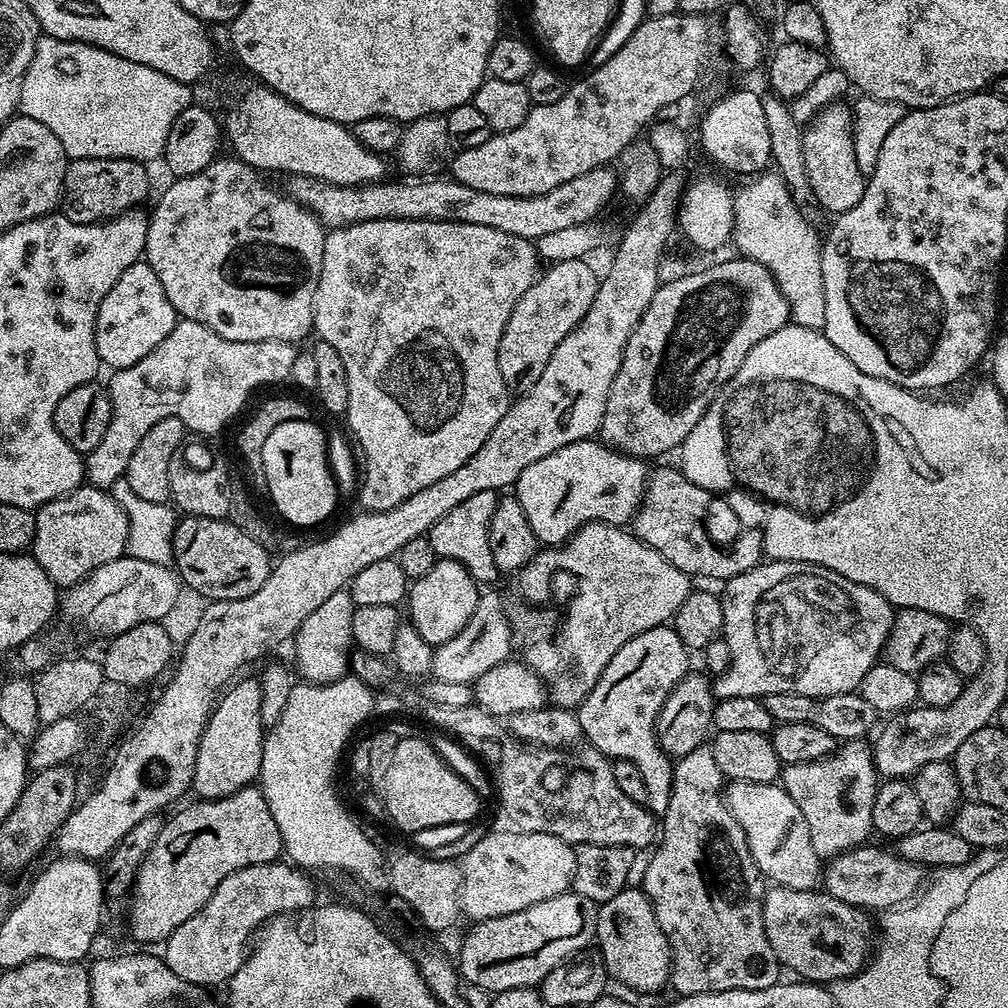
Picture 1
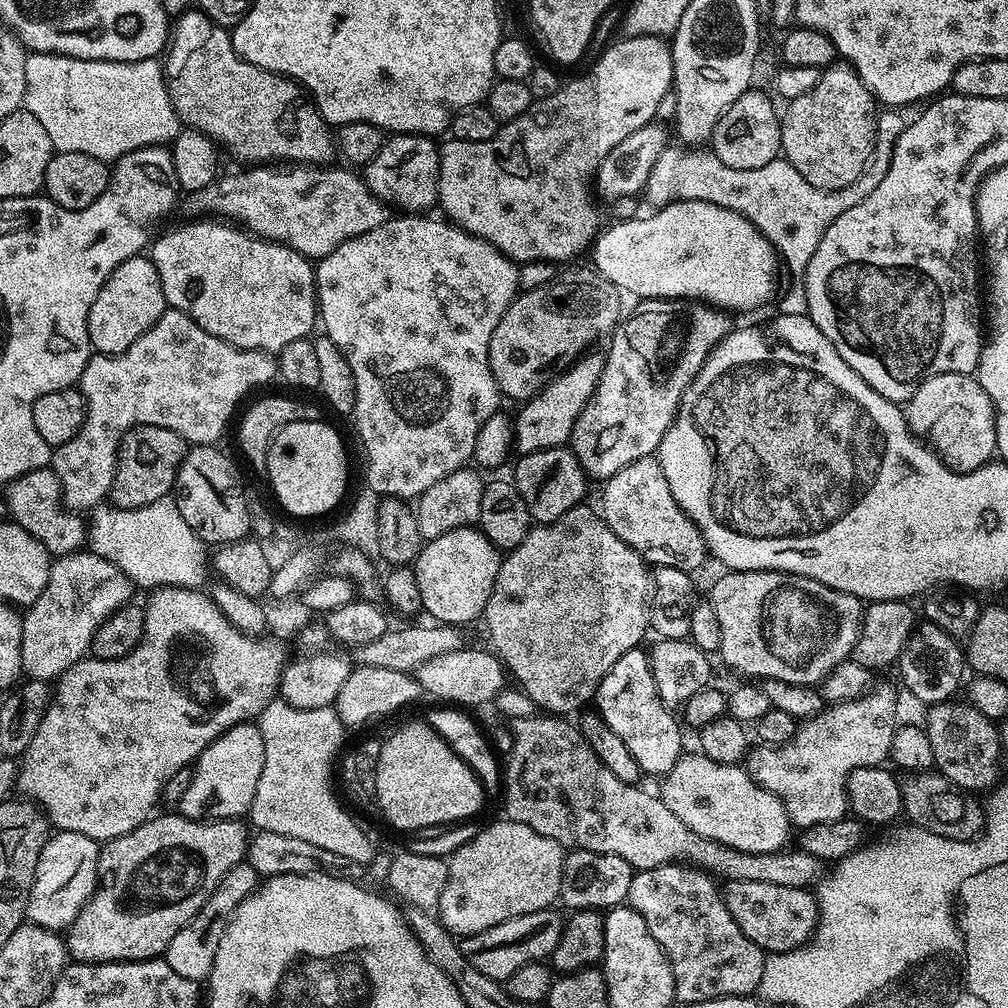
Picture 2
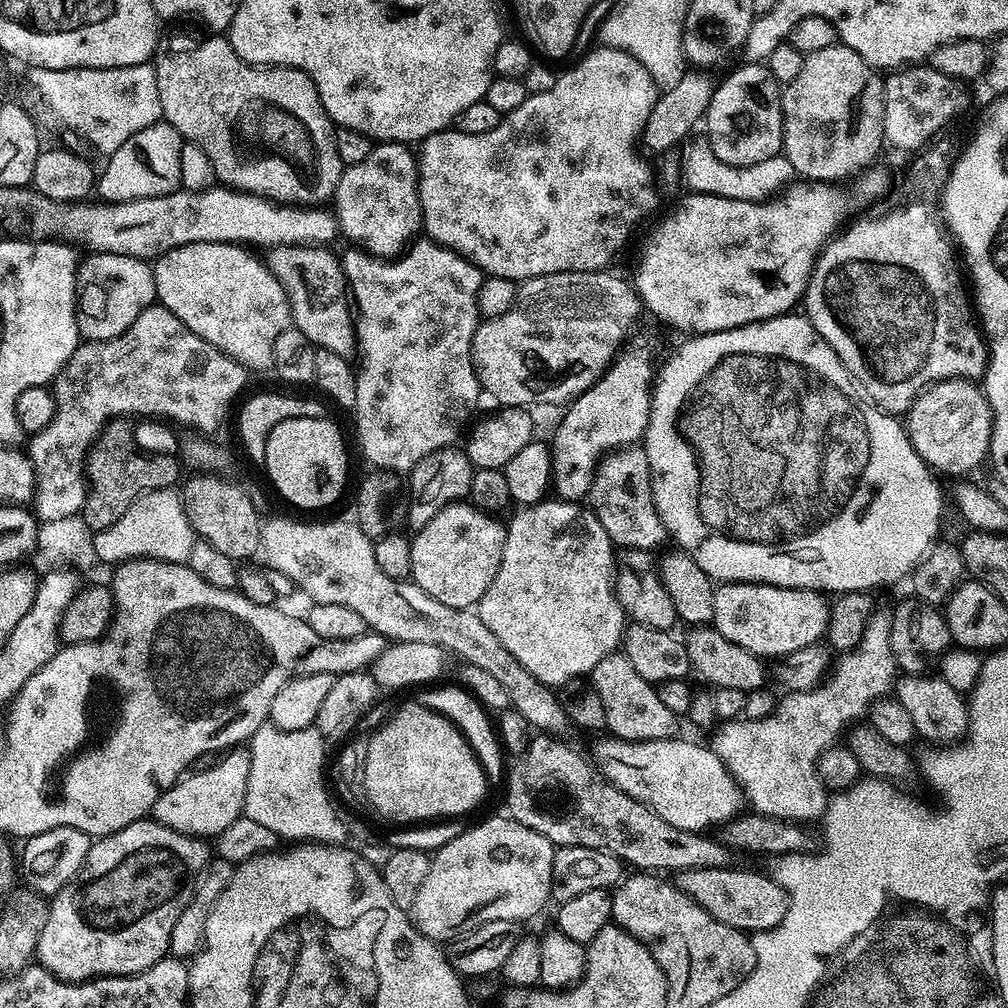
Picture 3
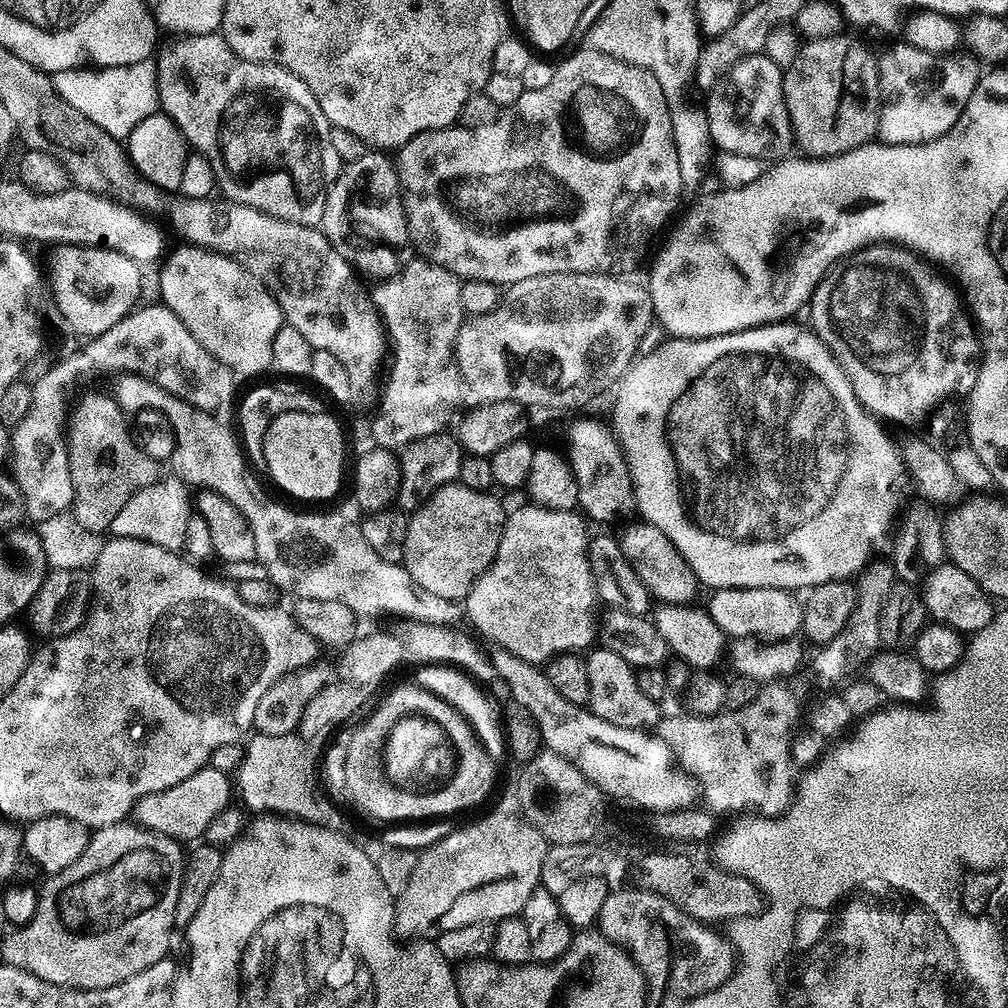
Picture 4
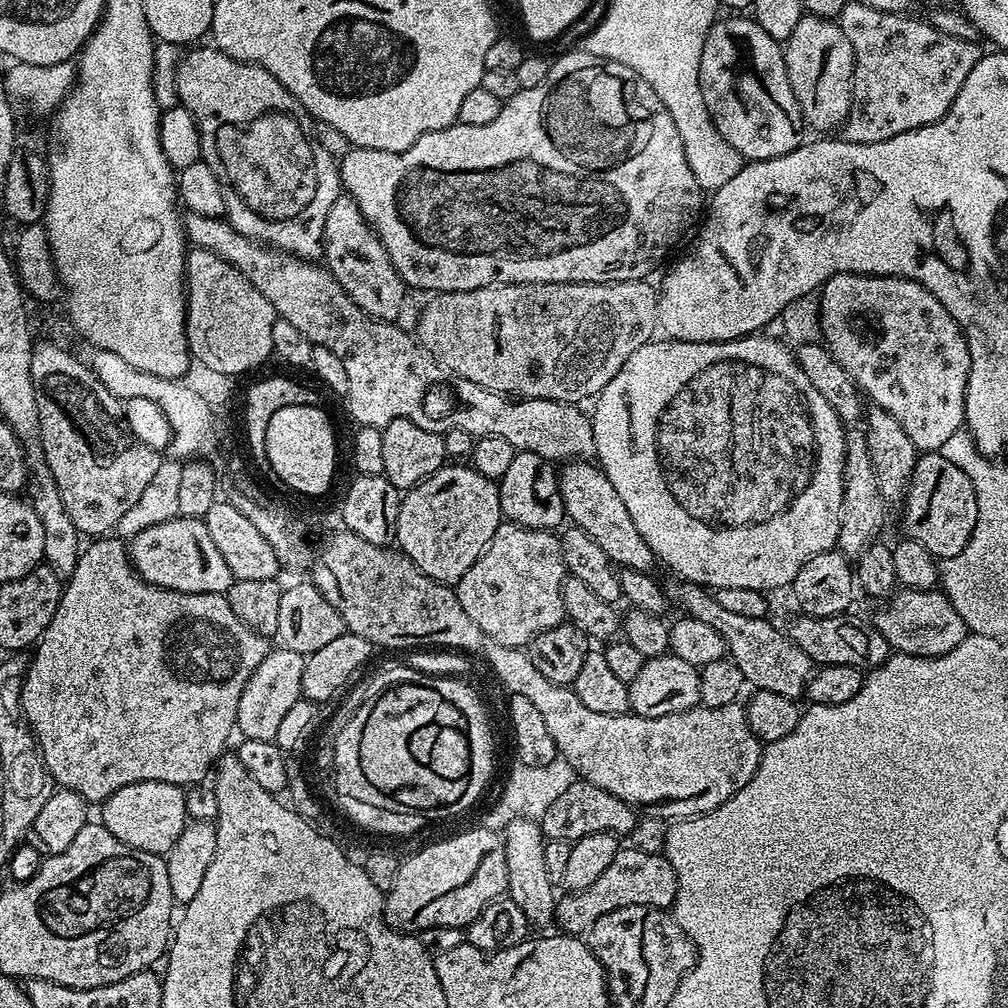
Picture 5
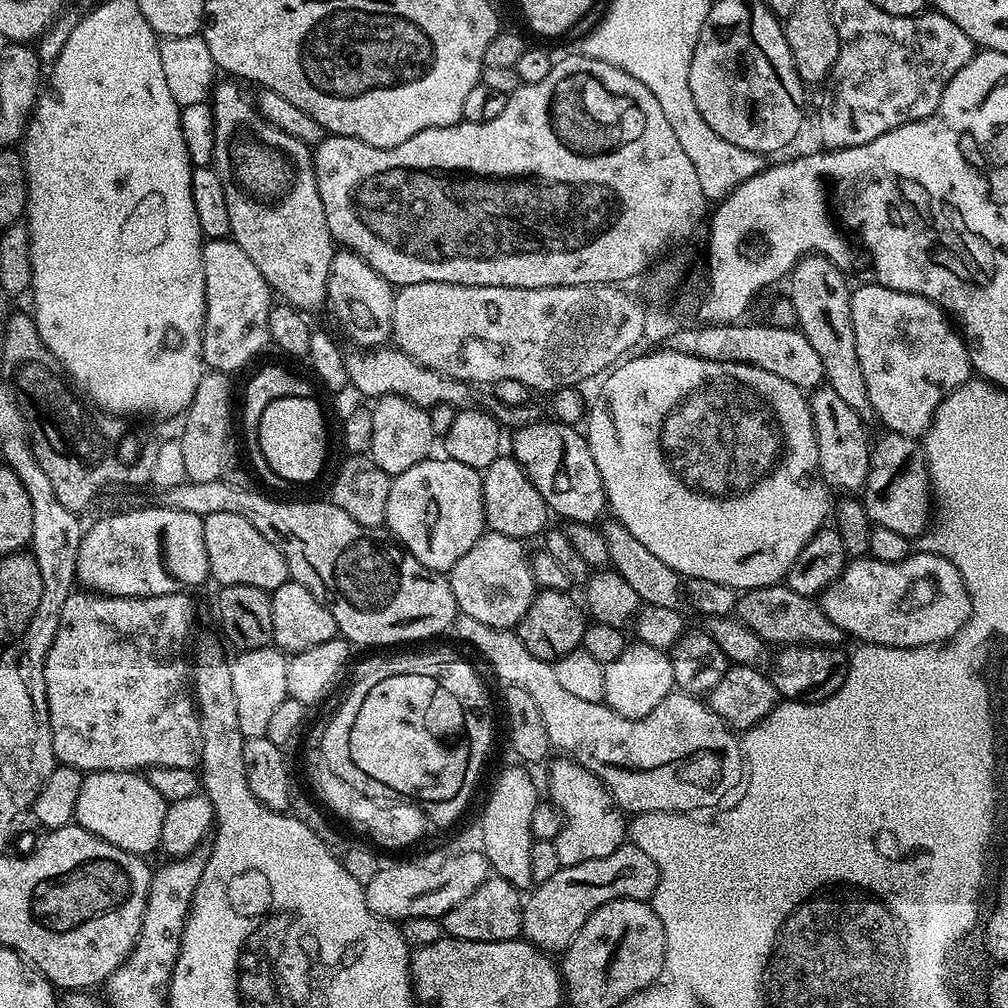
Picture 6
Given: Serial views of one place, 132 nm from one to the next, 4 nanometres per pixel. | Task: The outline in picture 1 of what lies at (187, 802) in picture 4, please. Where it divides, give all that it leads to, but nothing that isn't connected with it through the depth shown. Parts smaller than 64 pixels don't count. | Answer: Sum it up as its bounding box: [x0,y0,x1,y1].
[192,679,266,800]

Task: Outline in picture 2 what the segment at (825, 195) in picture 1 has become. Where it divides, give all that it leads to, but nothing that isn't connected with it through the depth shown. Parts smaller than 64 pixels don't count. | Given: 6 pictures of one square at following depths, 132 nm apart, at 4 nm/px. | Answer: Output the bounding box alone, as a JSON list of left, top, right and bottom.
[780,62,878,192]

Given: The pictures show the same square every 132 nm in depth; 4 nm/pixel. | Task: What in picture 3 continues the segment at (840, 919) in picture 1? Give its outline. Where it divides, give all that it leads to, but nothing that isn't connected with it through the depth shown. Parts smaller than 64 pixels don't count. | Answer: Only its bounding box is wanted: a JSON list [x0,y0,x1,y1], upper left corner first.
[675,868,788,934]

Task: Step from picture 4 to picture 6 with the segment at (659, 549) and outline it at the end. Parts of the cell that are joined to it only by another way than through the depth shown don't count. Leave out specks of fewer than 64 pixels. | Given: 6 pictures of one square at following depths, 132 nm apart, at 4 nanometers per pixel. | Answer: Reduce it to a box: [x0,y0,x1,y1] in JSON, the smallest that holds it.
[510,422,606,525]

